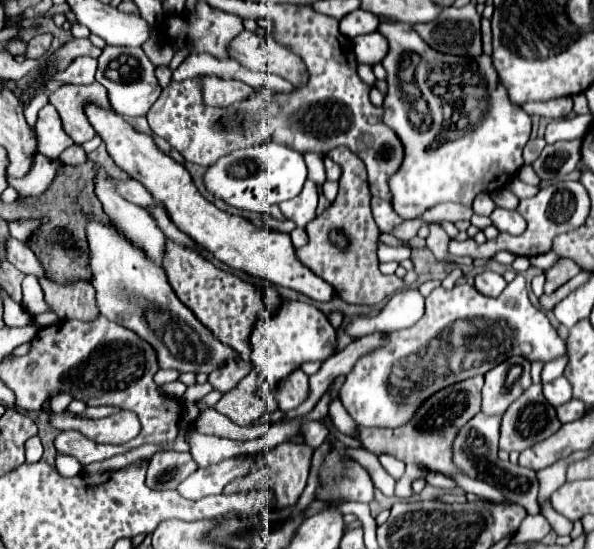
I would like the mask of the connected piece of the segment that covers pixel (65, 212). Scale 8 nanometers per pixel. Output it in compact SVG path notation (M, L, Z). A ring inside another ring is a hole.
M87 159L79 167L65 165L55 177L53 185L41 197L33 199L33 209L35 207L37 207L37 215L49 217L49 223L37 229L29 247L43 263L49 279L59 283L91 281L89 249L87 249L87 235L85 235L87 219L103 221L107 225L107 215L103 213L101 201L95 195L95 163Z

